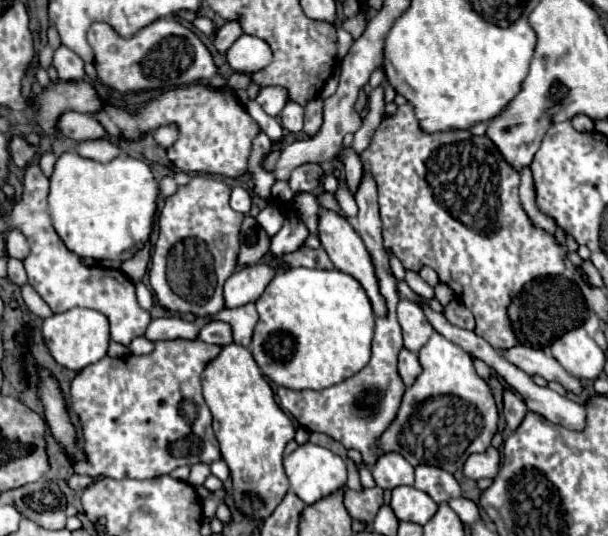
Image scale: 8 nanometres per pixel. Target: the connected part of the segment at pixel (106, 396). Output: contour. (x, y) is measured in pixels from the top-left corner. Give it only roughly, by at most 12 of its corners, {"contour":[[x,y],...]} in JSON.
{"contour":[[201,340],[71,380],[75,474],[157,478],[221,458]]}

